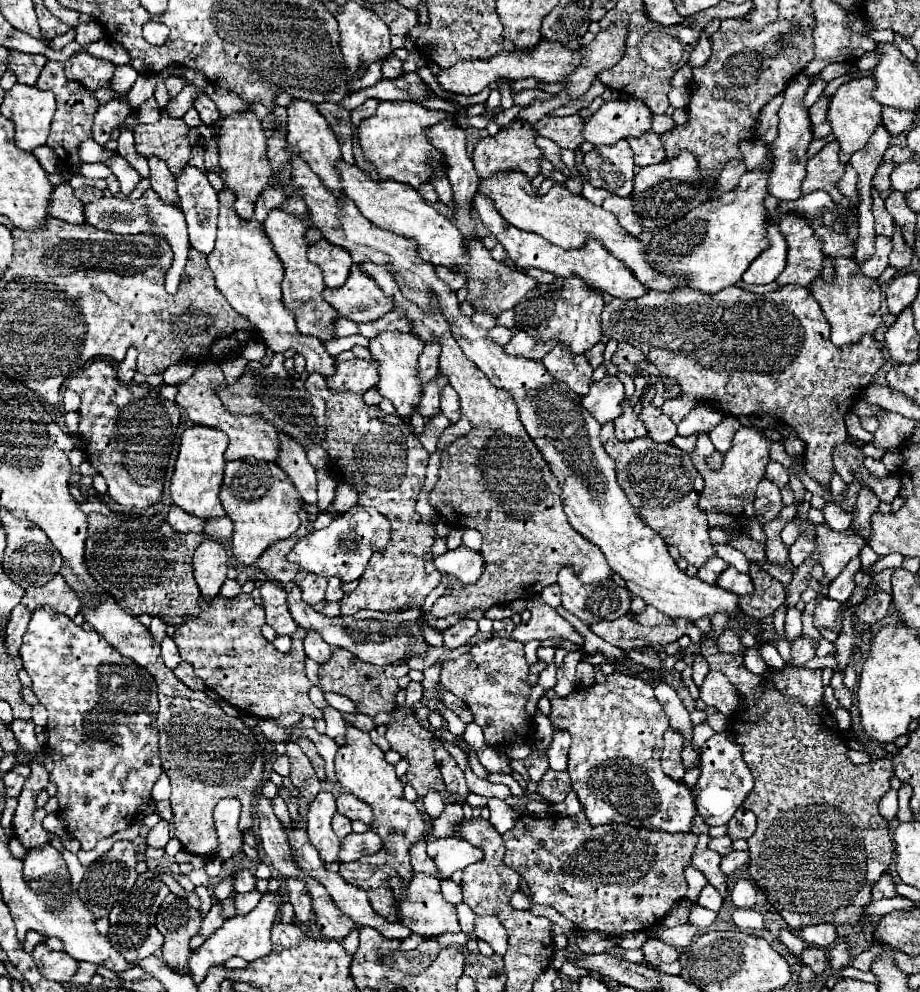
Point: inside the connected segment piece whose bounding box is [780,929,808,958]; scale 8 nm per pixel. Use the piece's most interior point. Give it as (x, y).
(796, 945)

